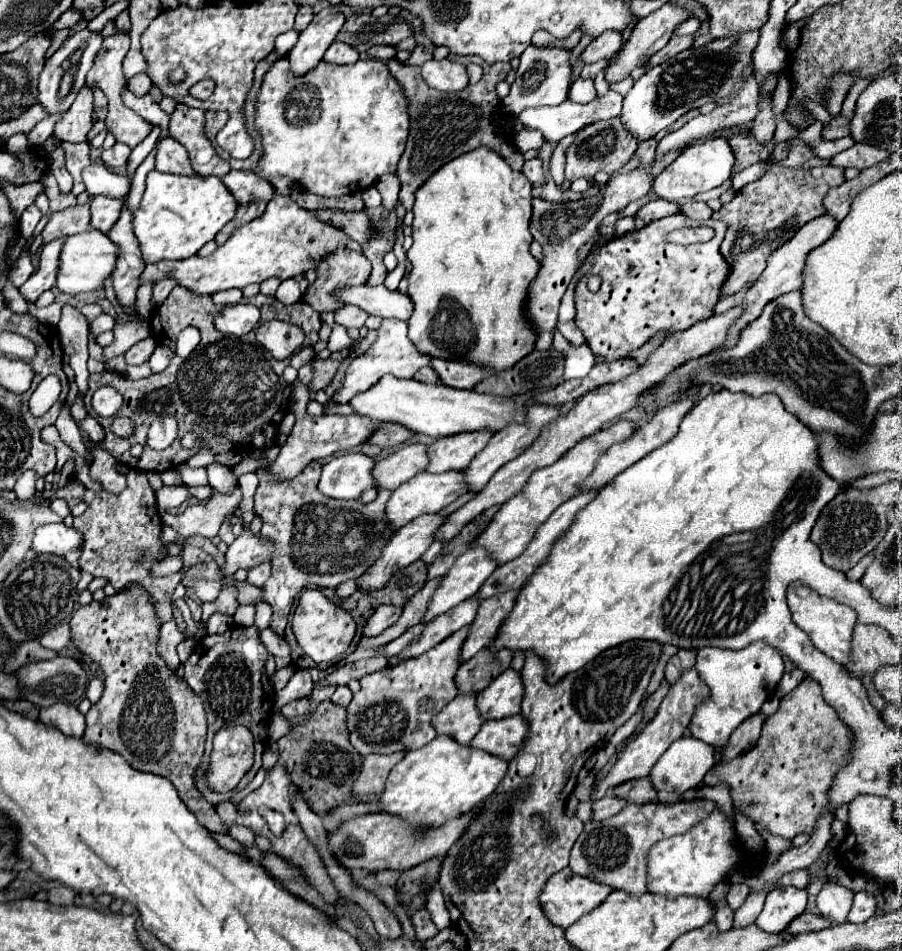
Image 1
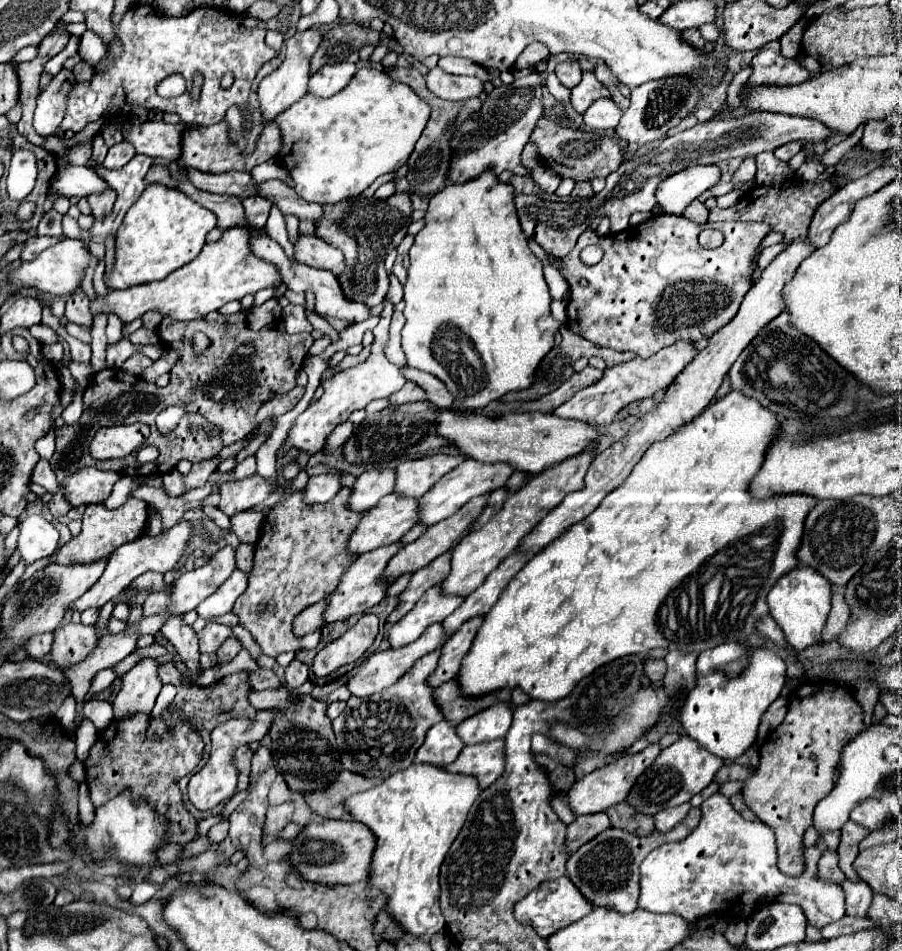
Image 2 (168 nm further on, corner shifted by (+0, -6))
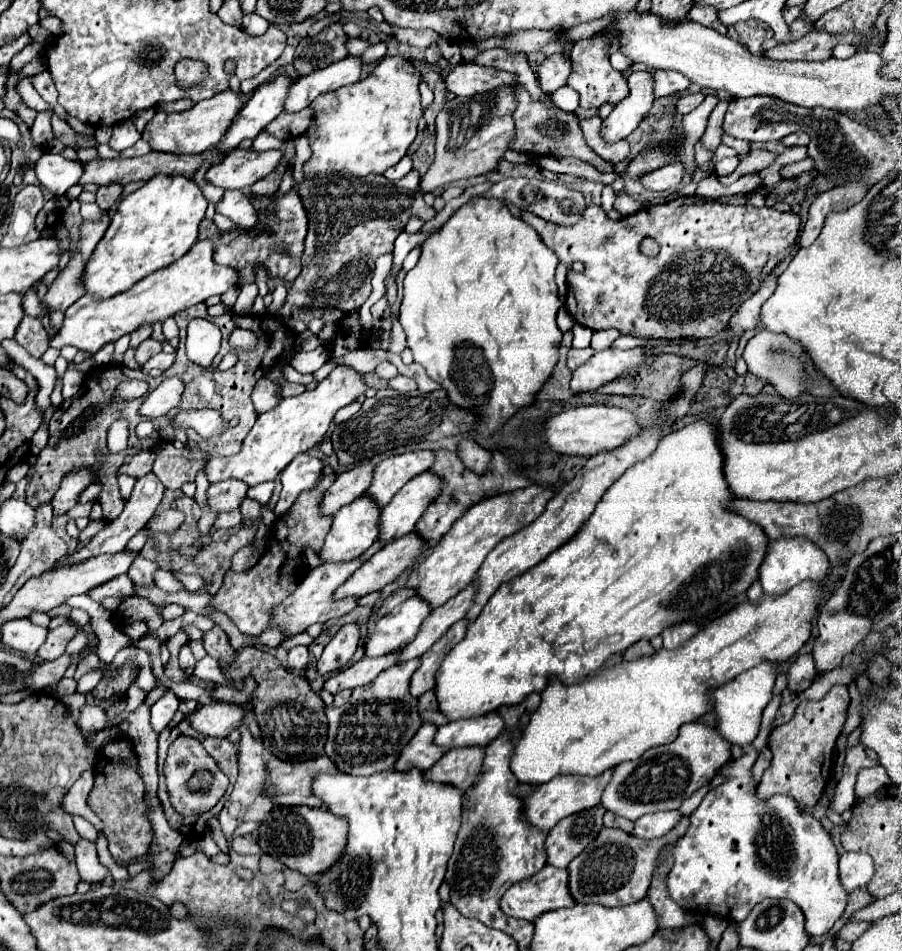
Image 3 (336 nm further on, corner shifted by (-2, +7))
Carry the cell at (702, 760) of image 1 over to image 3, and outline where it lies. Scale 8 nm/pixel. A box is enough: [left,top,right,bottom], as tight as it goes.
[600,722,730,820]

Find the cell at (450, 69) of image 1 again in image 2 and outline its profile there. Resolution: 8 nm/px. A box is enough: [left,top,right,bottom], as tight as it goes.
[426,67,484,101]

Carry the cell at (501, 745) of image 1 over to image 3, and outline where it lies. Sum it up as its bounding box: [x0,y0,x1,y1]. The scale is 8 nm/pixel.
[426,746,484,790]

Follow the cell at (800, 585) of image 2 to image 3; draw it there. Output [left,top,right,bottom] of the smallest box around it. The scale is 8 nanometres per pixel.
[760,538,830,596]

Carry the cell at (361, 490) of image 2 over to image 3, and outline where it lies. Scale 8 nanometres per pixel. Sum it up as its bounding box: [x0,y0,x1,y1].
[322,464,374,514]

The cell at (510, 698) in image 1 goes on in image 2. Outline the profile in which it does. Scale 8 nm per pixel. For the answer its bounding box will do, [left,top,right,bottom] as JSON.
[456,703,512,745]

